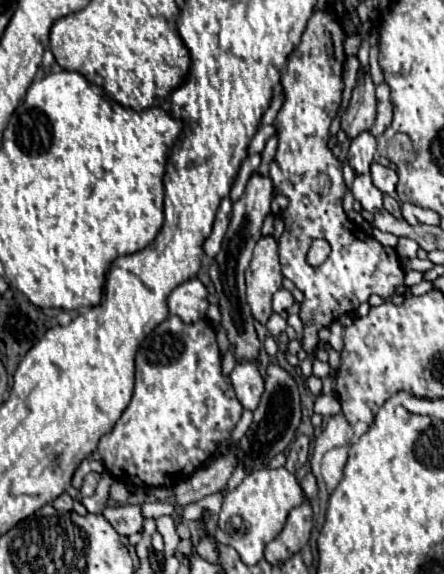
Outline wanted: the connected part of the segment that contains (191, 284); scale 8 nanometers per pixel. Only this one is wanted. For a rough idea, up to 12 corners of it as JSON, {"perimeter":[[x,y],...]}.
{"perimeter":[[198,278],[168,296],[170,314],[198,322],[208,310],[208,290]]}

